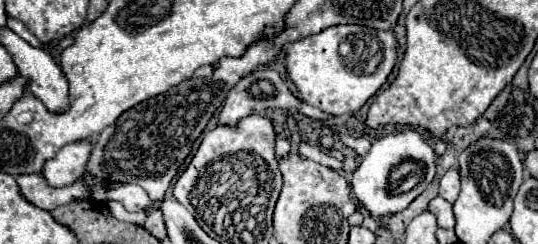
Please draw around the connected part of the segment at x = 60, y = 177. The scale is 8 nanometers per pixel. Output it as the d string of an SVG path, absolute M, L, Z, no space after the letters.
M76 141L64 145L54 159L44 165L42 175L52 183L52 187L66 187L72 185L78 177L84 175L84 167L88 163L92 151L90 141Z

